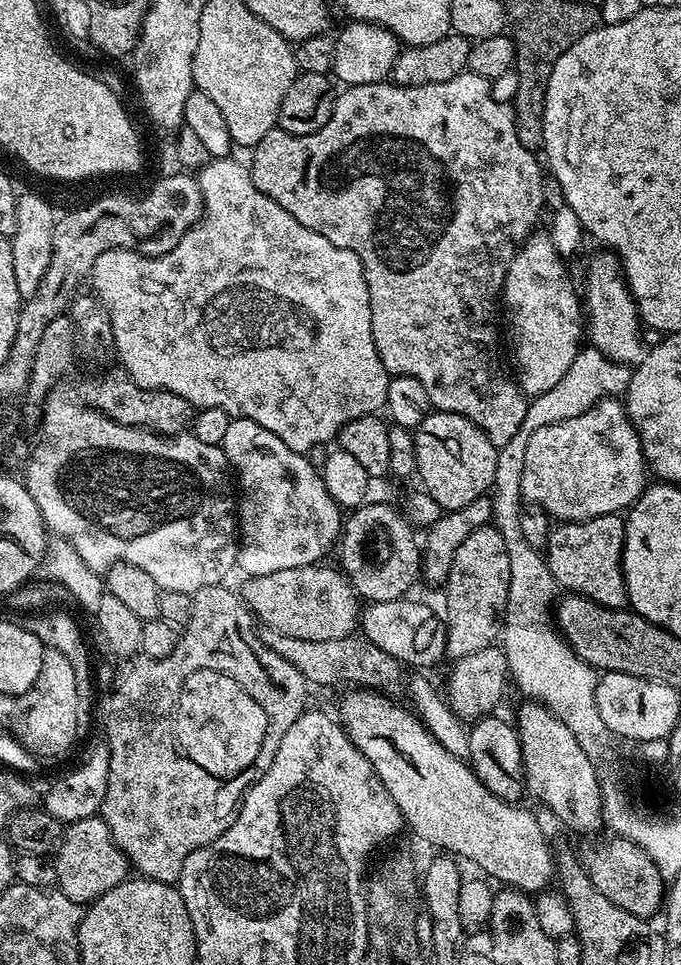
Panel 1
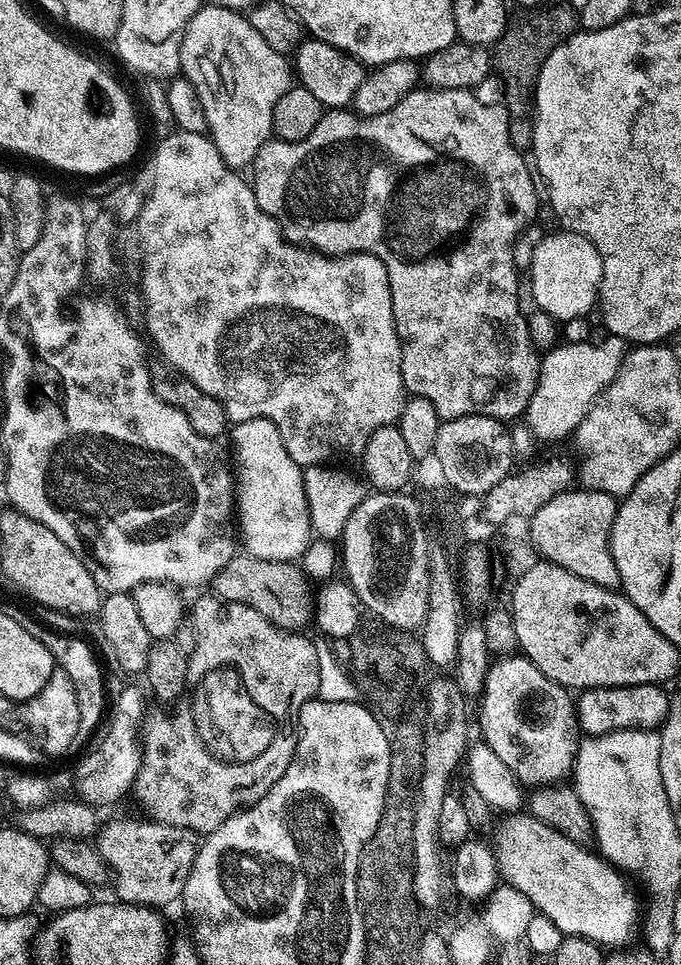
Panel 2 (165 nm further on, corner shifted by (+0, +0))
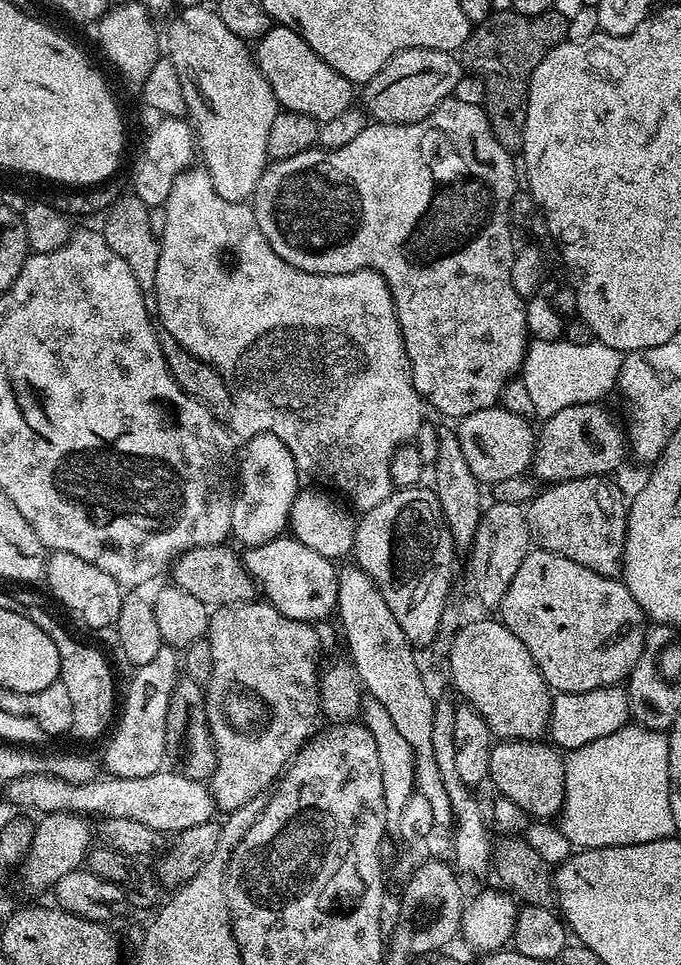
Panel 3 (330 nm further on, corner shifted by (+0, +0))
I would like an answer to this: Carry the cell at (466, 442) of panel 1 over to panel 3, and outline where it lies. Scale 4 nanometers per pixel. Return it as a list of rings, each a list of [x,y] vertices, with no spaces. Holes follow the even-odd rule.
[[[497,406],[478,410],[463,417],[457,424],[460,425],[455,425],[454,431],[466,458],[466,466],[470,466],[474,478],[481,485],[491,486],[506,478],[523,476],[531,469],[537,433],[526,418]]]

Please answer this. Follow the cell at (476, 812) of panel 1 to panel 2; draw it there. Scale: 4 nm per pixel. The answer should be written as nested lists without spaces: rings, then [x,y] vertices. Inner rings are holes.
[[[508,814],[502,820],[504,821],[497,826],[496,833],[490,839],[499,879],[505,885],[526,894],[535,911],[550,918],[550,922],[554,922],[554,926],[558,926],[558,930],[562,930],[565,936],[581,936],[601,946],[627,945],[624,943],[631,938],[632,927],[635,924],[637,927],[638,924],[638,904],[636,908],[636,896],[628,889],[628,884],[624,881],[627,879],[620,869],[609,864],[591,847],[566,838],[566,834],[558,834],[558,830],[546,826],[531,814]]]

